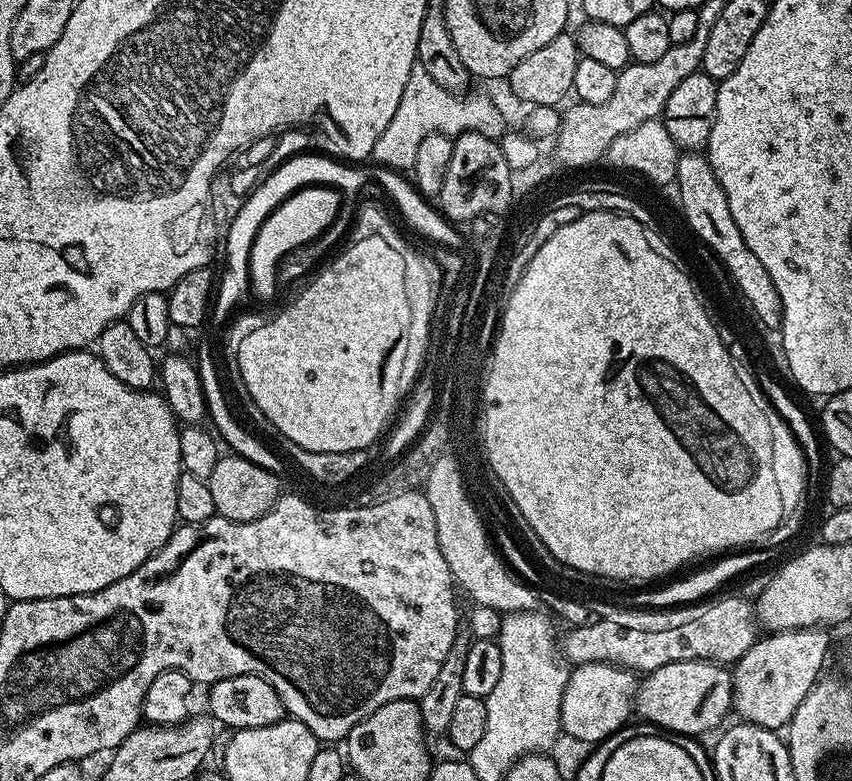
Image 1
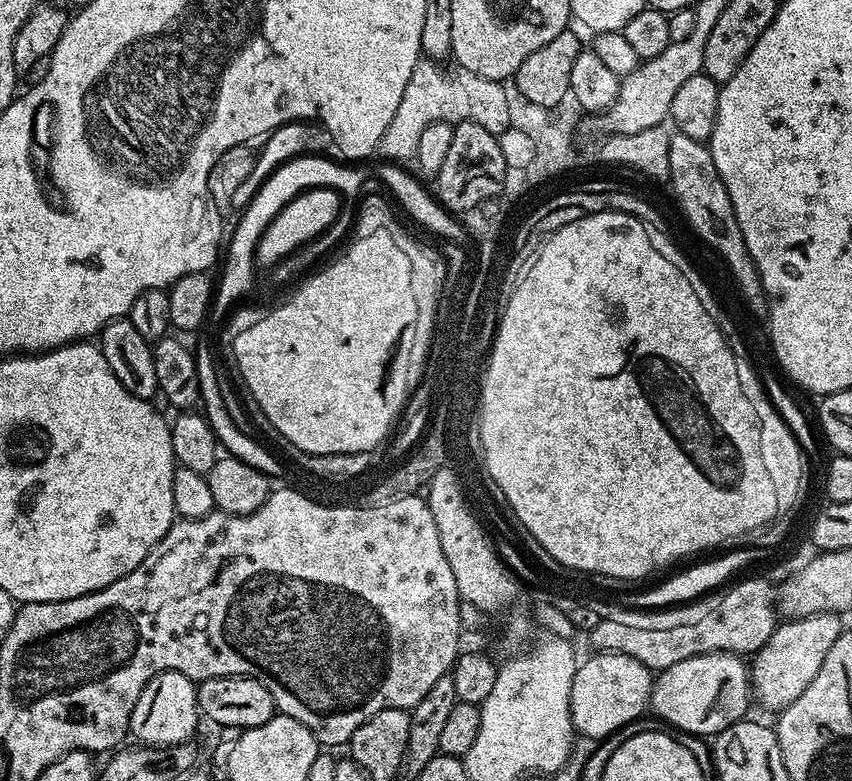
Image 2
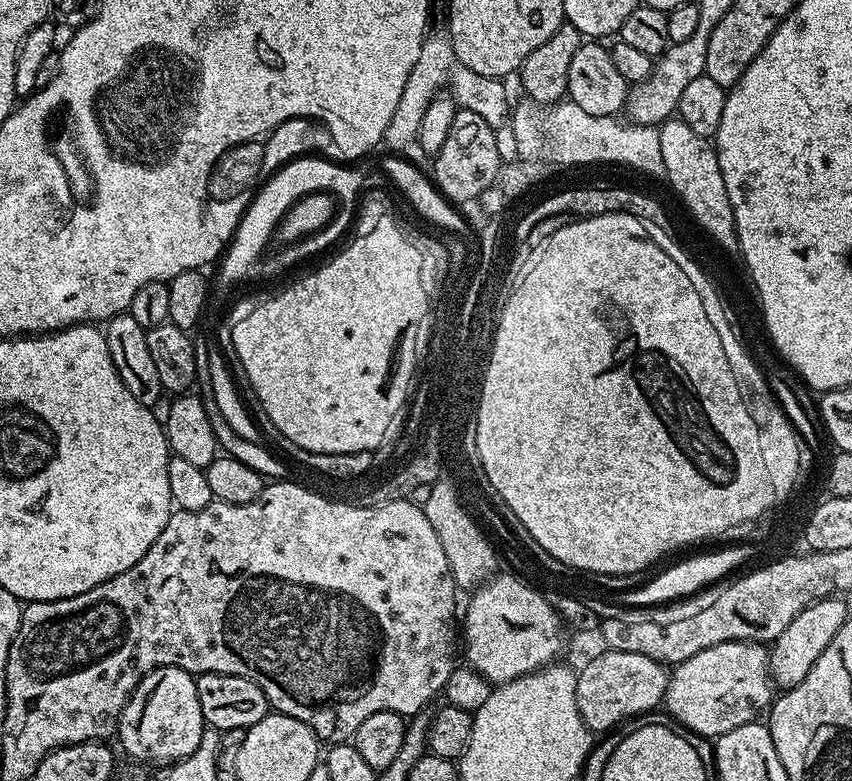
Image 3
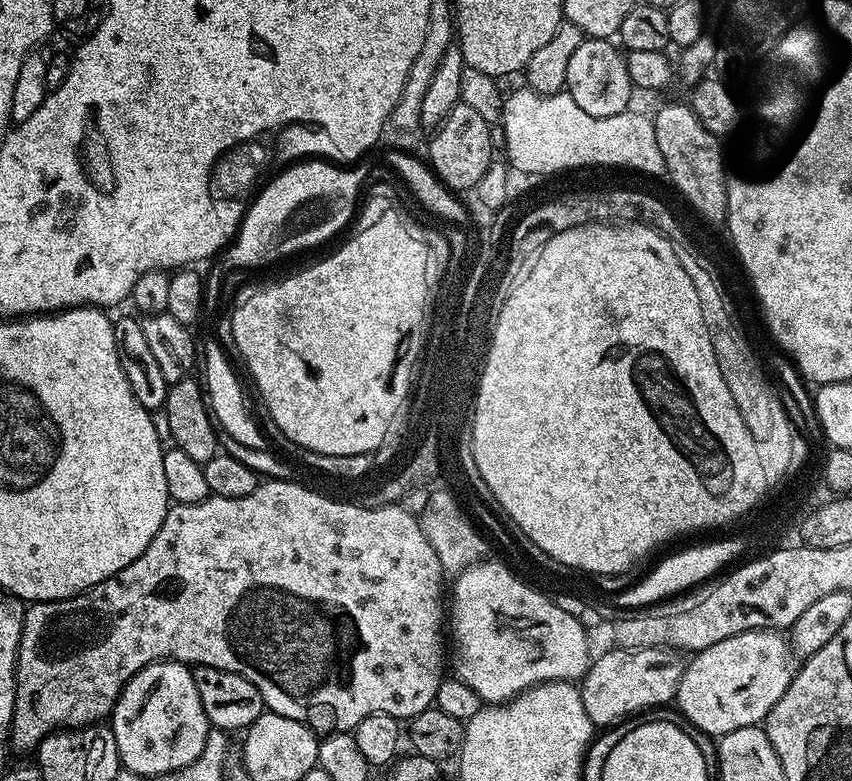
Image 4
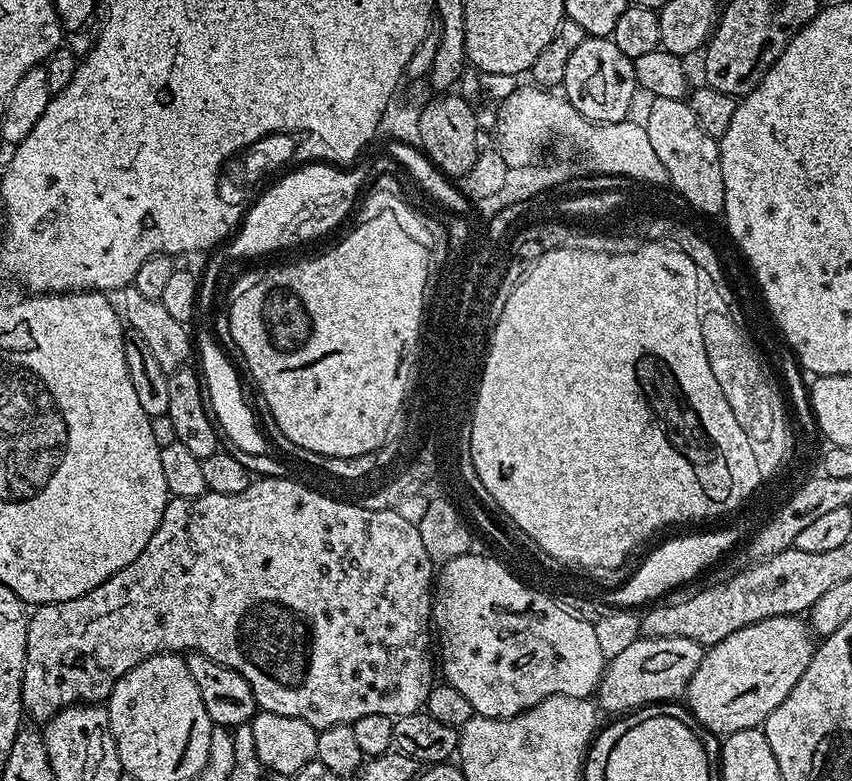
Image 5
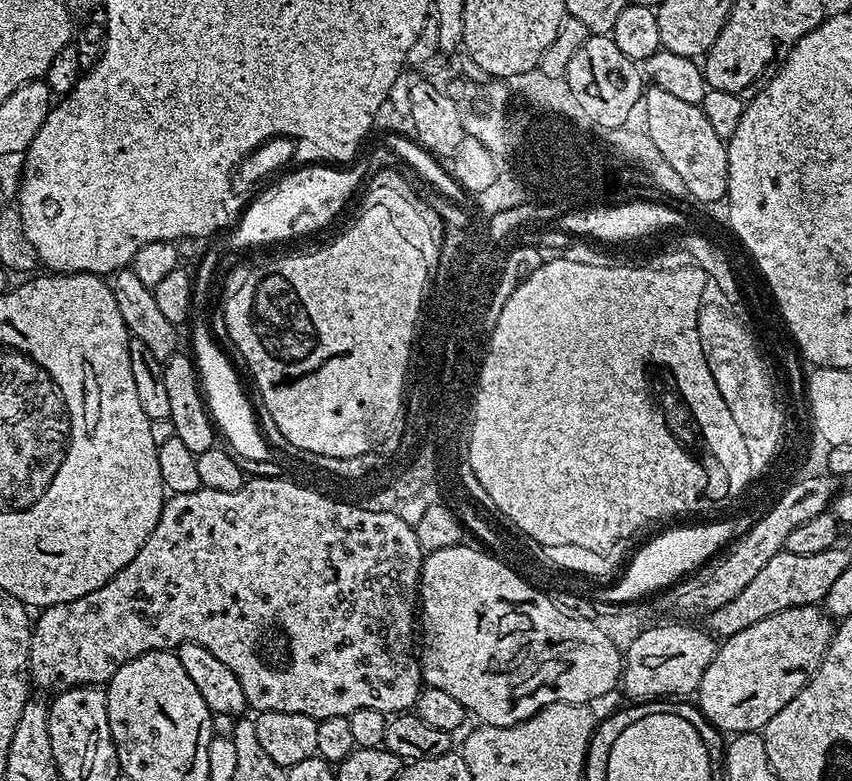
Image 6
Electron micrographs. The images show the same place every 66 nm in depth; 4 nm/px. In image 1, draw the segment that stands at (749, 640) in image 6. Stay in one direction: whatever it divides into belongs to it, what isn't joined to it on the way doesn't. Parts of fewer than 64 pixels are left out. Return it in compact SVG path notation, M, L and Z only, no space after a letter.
M687 660L658 666L639 681L634 712L641 721L668 734L700 737L711 728L720 728L732 707L732 673L710 660Z

